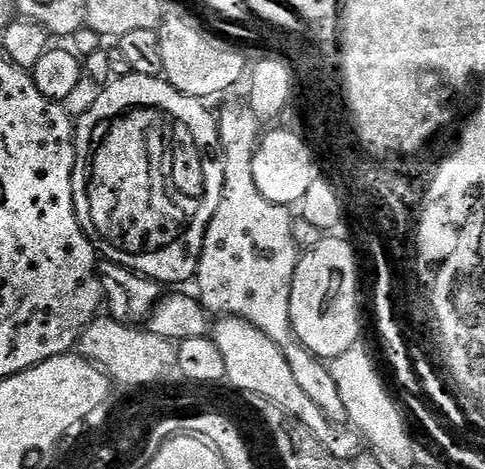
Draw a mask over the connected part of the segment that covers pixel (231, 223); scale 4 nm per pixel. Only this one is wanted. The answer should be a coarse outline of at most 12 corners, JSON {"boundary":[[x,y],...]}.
{"boundary":[[222,106],[225,189],[195,277],[210,313],[283,350],[332,424],[332,367],[298,342],[295,216],[255,186],[263,125]]}

